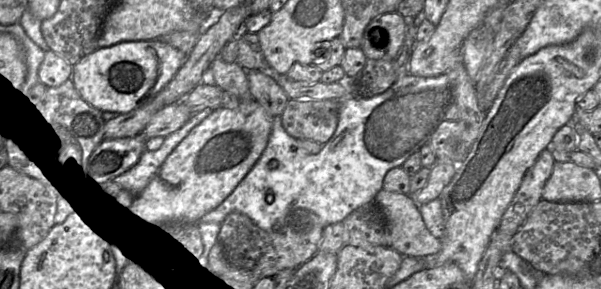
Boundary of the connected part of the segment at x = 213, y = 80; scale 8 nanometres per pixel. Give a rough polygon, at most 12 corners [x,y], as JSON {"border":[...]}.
{"border":[[218,56],[201,83],[251,100],[248,71]]}

